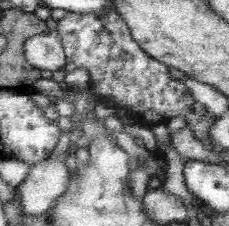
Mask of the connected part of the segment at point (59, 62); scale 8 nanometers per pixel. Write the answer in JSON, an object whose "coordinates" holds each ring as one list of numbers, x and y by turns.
{"coordinates":[[57,29,50,33,33,35,26,41,26,47,28,63,38,70,65,70,68,56]]}

